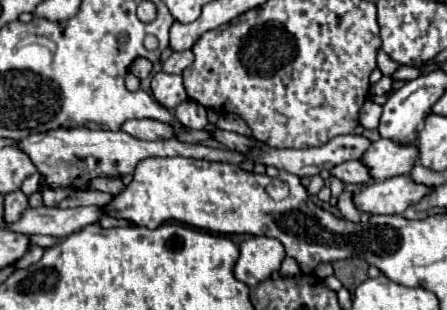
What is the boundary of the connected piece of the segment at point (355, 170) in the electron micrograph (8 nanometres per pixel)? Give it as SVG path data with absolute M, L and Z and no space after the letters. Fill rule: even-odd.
M349 160L349 162L337 164L335 168L329 170L329 174L333 178L339 178L343 184L359 184L359 182L367 184L371 180L369 170L359 160Z

